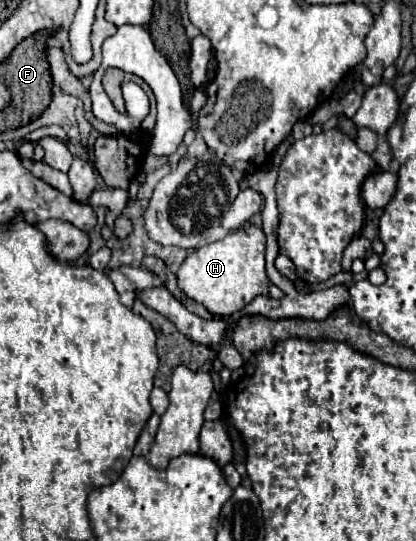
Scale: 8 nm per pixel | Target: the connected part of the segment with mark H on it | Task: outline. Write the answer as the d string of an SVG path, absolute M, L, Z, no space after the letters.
M247 222L225 238L197 248L179 266L177 282L187 298L203 304L215 316L231 316L251 304L257 296L267 296L271 282L265 274L263 230Z

